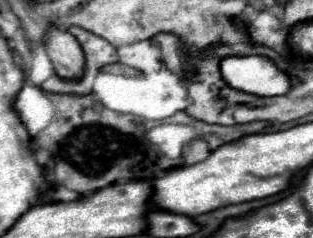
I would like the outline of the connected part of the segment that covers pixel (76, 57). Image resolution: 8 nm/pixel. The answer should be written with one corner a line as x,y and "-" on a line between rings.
50,28
44,38
46,54
54,64
54,70
64,80
76,80
84,72
84,52
78,40
60,28

